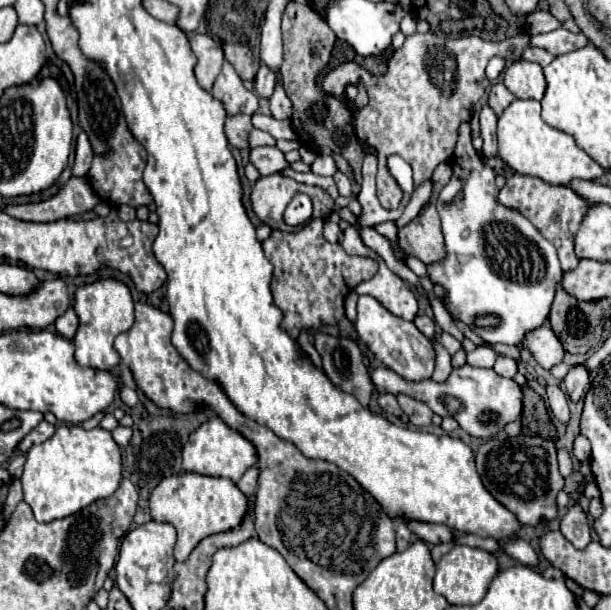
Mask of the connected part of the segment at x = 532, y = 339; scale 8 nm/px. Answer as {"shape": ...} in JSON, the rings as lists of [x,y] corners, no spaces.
{"shape":[[[548,324],[540,326],[540,330],[528,332],[524,336],[522,346],[526,350],[530,350],[534,360],[546,370],[550,370],[552,366],[562,362],[562,356],[564,356],[564,348],[562,348],[560,340],[554,336],[554,332],[552,332],[552,328]]]}

